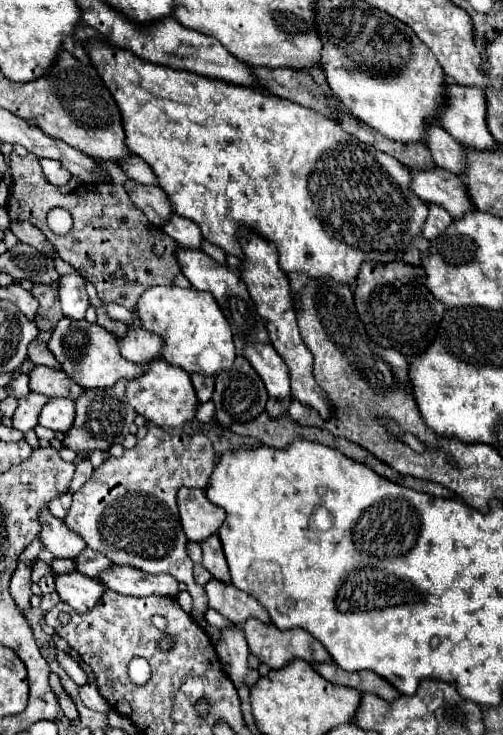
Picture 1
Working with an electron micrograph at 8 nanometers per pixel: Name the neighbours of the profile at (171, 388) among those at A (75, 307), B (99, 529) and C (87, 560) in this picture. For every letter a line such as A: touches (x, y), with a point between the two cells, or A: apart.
A: apart
B: touches (162, 427)
C: apart

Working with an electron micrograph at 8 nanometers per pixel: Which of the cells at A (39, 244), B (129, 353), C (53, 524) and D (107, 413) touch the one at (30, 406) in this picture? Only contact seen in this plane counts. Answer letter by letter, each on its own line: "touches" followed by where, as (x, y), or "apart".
A: apart
B: apart
C: apart
D: apart

